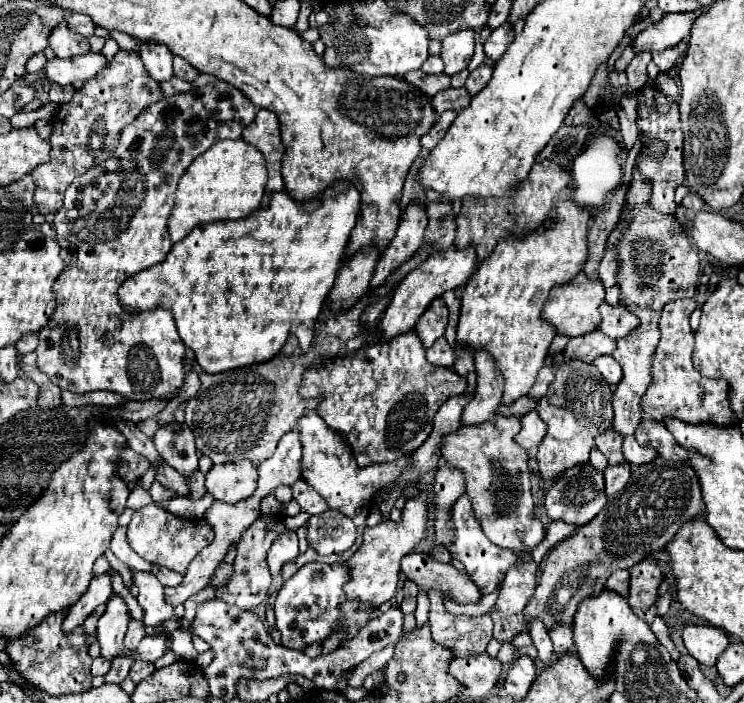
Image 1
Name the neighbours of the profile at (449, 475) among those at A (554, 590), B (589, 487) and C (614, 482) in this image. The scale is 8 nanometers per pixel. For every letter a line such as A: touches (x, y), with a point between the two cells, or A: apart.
A: apart
B: apart
C: apart

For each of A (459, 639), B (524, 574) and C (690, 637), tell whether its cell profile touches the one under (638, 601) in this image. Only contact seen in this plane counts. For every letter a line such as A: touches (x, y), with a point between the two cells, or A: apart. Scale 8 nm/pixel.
A: apart
B: apart
C: apart

